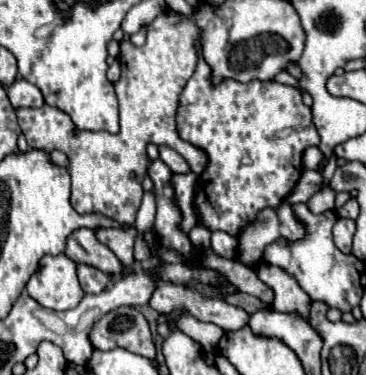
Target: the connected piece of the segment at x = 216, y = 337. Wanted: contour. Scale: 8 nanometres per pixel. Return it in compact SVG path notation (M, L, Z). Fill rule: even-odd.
M183 316L179 326L187 336L191 336L195 342L199 342L205 352L213 352L217 348L217 344L219 344L221 336L225 334L223 328L219 328L217 324L201 322L201 320L193 318L193 316Z

